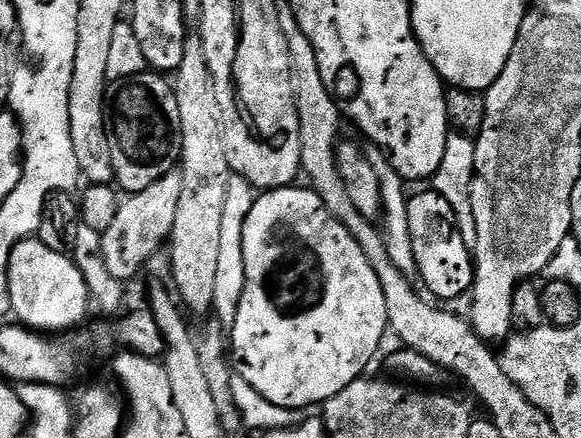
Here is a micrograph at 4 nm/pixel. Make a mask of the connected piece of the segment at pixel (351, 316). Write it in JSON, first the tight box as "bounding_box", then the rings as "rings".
{"bounding_box":[230,184,386,412],"rings":[[[296,184],[283,186],[281,190],[269,190],[261,193],[256,199],[254,208],[246,216],[246,228],[242,232],[242,260],[246,264],[246,284],[242,292],[242,300],[238,304],[238,316],[232,321],[230,327],[230,358],[234,363],[235,373],[258,396],[266,396],[270,404],[278,404],[278,408],[290,408],[297,412],[303,412],[307,406],[319,407],[330,401],[342,388],[356,381],[365,373],[364,370],[372,362],[372,357],[380,350],[386,335],[386,315],[384,312],[384,297],[382,296],[382,284],[378,284],[378,276],[374,268],[366,260],[362,248],[358,248],[358,240],[346,232],[344,225],[334,216],[330,216],[326,206],[319,196],[310,188],[299,190]]]}

